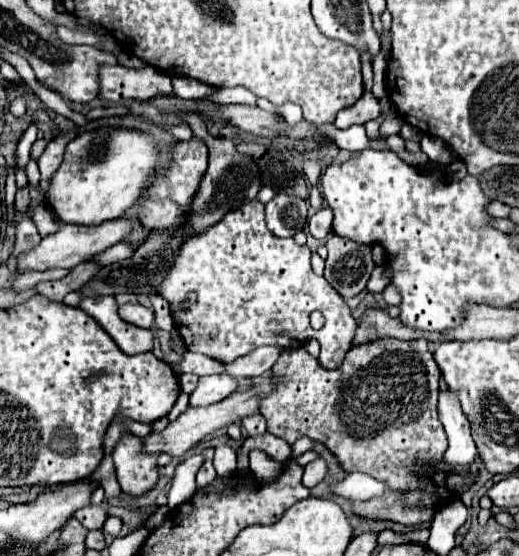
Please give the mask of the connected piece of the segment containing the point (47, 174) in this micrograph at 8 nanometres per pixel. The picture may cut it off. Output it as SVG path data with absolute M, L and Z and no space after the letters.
M75 132L59 134L57 138L53 138L53 140L47 144L43 156L37 160L39 170L41 170L41 184L39 184L39 188L41 188L43 194L47 192L49 184L51 184L51 178L53 178L53 174L57 172L57 168L59 168L59 164L61 164L61 160L63 160L65 146L67 146L67 142L69 142L71 138L75 138Z

